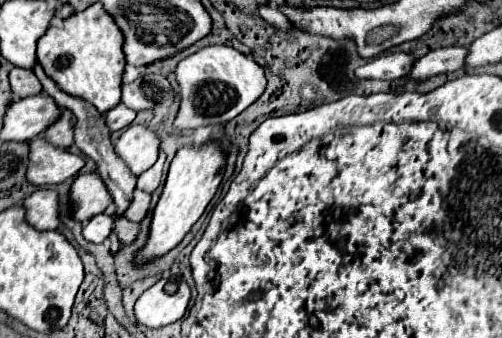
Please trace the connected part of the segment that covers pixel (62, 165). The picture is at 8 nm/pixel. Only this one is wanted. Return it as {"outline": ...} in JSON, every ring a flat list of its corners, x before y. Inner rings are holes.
{"outline":[[41,137,29,141,29,165,25,177,33,185,57,185,65,179,75,179,77,171,85,165,81,155,73,155,47,143]]}

